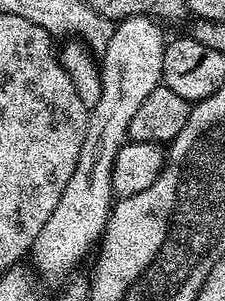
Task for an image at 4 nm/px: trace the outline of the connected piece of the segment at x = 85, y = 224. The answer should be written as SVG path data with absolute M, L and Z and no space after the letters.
M130 17L129 19L125 19L124 21L118 22L118 24L115 25L115 30L113 31L113 39L109 39L109 47L105 47L105 51L103 52L103 54L101 54L101 64L99 67L99 78L101 79L101 99L97 99L97 103L90 110L89 116L87 118L87 130L85 131L85 143L81 143L81 155L77 155L77 168L75 168L75 170L73 171L73 179L69 179L69 183L65 183L65 192L63 192L61 194L61 199L57 203L57 208L53 210L53 215L49 215L49 223L45 223L45 227L41 227L41 235L37 235L37 239L33 243L33 247L31 248L31 252L29 254L29 261L32 261L32 263L30 262L30 264L33 266L34 272L36 274L38 274L38 276L40 278L43 278L43 277L67 277L67 276L68 276L67 278L70 278L72 276L72 274L70 275L70 273L73 272L74 269L78 267L79 260L81 260L82 257L85 256L86 253L90 251L90 249L92 252L93 246L103 236L103 228L105 228L105 226L107 226L107 217L111 213L111 206L113 204L113 194L111 192L111 176L113 175L113 159L117 159L117 151L128 140L127 132L129 131L129 123L133 120L133 115L135 114L135 112L141 108L141 102L143 102L144 99L146 99L146 97L148 97L148 95L151 94L152 91L154 89L156 89L156 87L158 87L159 84L163 80L163 46L165 44L165 36L163 37L163 33L161 30L159 30L159 28L161 28L160 22L158 20L152 19L150 17Z

